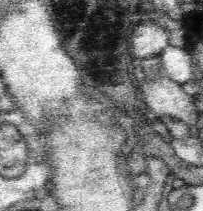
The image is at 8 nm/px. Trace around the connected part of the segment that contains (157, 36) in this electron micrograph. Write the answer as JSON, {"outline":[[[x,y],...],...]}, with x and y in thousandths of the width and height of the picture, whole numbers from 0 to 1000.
{"outline":[[[670,104],[680,123],[650,152],[650,256],[690,284],[783,265],[828,213],[828,147],[734,104]]]}

